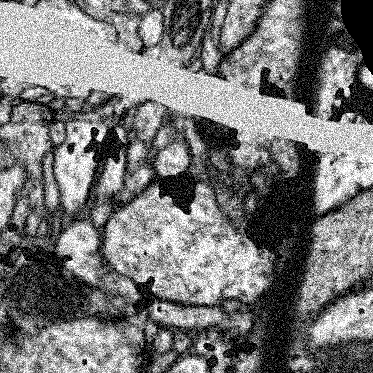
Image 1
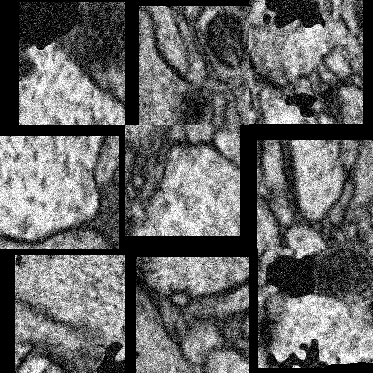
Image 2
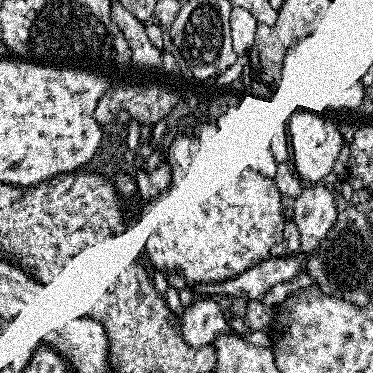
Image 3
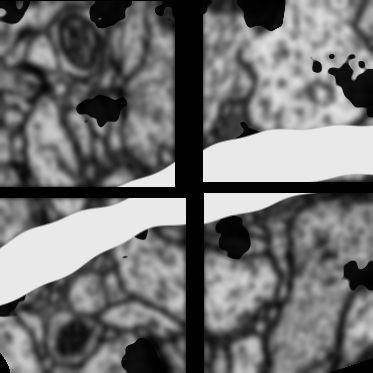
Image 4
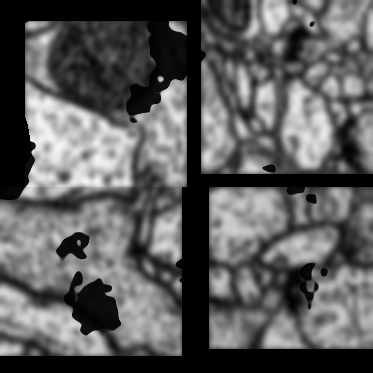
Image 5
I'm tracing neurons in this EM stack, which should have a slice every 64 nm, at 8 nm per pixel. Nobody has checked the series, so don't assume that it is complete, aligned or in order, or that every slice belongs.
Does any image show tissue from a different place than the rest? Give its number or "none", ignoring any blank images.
none

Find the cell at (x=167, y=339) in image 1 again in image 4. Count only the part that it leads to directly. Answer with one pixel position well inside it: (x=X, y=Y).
(x=174, y=361)

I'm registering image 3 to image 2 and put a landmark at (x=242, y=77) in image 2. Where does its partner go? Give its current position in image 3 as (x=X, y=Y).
(x=216, y=73)

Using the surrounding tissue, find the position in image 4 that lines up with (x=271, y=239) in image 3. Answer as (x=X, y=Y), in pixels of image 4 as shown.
(x=129, y=286)

